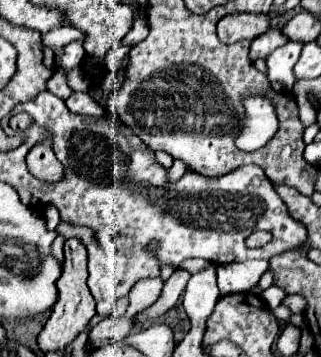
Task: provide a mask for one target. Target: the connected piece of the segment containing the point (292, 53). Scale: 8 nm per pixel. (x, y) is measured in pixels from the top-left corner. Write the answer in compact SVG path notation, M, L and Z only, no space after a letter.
M288 41L286 45L278 47L272 57L266 59L268 65L268 81L270 87L276 91L284 91L290 93L292 85L294 85L294 73L292 67L296 65L298 57L300 57L300 49L304 47L304 43L300 41Z

